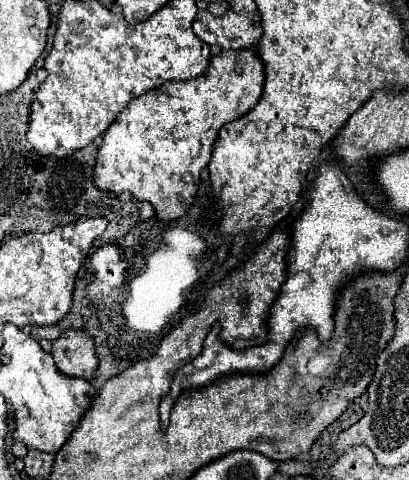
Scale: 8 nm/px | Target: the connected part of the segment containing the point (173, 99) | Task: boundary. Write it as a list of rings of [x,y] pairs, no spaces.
[[[254,49],[222,51],[212,55],[208,69],[200,77],[188,81],[168,81],[132,99],[104,133],[104,143],[96,157],[94,185],[102,191],[112,193],[130,191],[138,201],[152,203],[158,219],[162,221],[174,221],[182,217],[194,201],[200,183],[200,173],[212,157],[214,141],[218,137],[220,127],[228,121],[242,117],[258,103],[264,79],[264,63],[254,53]]]

